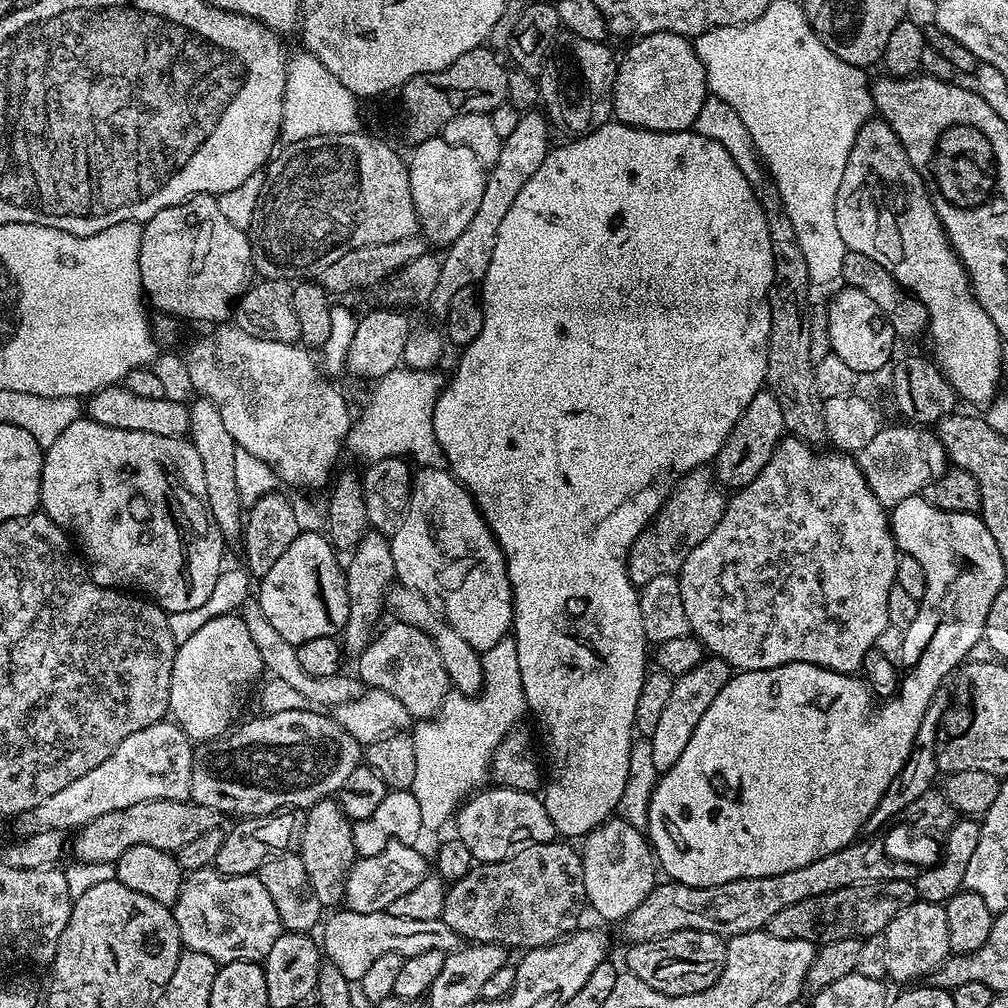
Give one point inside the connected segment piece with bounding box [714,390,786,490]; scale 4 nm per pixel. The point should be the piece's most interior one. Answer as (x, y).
(758, 431)

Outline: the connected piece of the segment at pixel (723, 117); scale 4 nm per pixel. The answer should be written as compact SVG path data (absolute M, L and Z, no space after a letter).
M709 95L703 102L703 108L698 112L698 118L693 124L694 130L704 137L716 140L727 152L734 158L736 165L742 170L744 176L751 182L755 191L755 196L763 205L768 218L768 228L774 236L780 236L785 233L787 244L792 248L800 248L797 244L797 238L793 235L793 226L788 221L788 216L784 213L784 204L781 202L781 195L778 192L777 184L773 182L771 176L764 168L756 148L753 146L753 140L750 138L749 131L742 123L742 118L738 117L738 112L734 110L729 103L722 101L714 95Z

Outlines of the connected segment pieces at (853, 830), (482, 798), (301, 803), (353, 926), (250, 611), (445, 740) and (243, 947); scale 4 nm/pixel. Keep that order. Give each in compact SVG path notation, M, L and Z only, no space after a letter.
M915 495L906 498L904 501L898 502L890 508L890 523L892 525L892 537L896 539L897 549L903 555L910 558L918 558L918 562L922 566L922 570L926 574L926 590L924 597L920 599L920 609L918 610L918 618L914 618L914 622L910 622L910 626L904 629L904 641L902 642L902 650L904 658L902 661L902 675L898 681L898 694L883 701L884 708L868 708L861 716L852 716L852 712L848 708L844 708L844 680L845 673L835 672L829 668L822 666L814 666L810 662L790 662L783 664L777 668L767 668L766 670L754 670L753 672L737 671L731 680L726 682L726 686L722 686L722 690L718 694L718 698L714 698L714 702L710 702L710 710L706 710L706 714L702 714L702 718L698 722L698 726L694 726L694 734L690 738L690 742L686 742L686 750L682 750L682 758L678 758L678 762L674 762L674 766L670 766L670 770L663 773L656 783L656 788L653 790L649 804L648 825L646 827L646 836L652 845L652 851L658 861L659 867L662 869L665 877L671 878L675 883L685 884L686 886L698 886L705 888L706 886L718 886L726 882L734 882L742 878L766 878L774 874L786 874L786 870L798 870L798 866L810 866L810 862L814 862L818 858L826 858L826 854L834 854L838 850L842 850L846 845L853 843L861 835L864 823L870 818L870 814L878 806L878 802L882 798L882 794L886 794L886 786L890 786L890 782L894 782L894 778L899 776L900 771L907 764L909 756L912 754L912 747L916 745L916 735L922 726L922 718L926 714L926 710L932 705L933 700L937 699L940 688L940 683L944 679L951 677L973 655L972 647L978 645L984 639L984 627L986 626L986 614L990 614L990 605L993 604L994 598L998 598L998 590L1005 587L1006 570L1002 566L1002 554L998 550L998 546L994 542L994 538L990 534L990 530L986 530L983 520L975 512L947 512L946 510L938 510L938 506L930 506L930 502L924 500L923 495Z
M491 787L465 799L454 816L455 839L466 842L466 850L470 850L473 861L482 864L502 862L530 846L551 844L557 839L554 822L550 822L550 814L546 814L543 799L537 793L535 796L535 791Z
M285 710L281 713L260 714L257 720L245 719L239 726L233 727L231 731L220 737L219 740L209 740L201 743L195 749L192 757L192 795L195 803L212 808L215 812L236 816L232 818L251 818L253 816L264 816L268 812L279 812L281 808L298 808L307 810L318 801L331 797L340 791L346 778L353 773L354 769L362 764L362 746L353 736L346 734L343 728L336 723L331 715L320 710Z
M336 910L329 916L332 917L329 920L327 917L322 924L322 952L327 963L338 966L338 970L346 974L349 982L359 982L362 974L366 974L366 970L370 970L370 966L374 966L374 961L382 958L382 954L397 952L405 958L422 954L422 950L438 950L447 954L462 944L461 937L454 930L450 930L450 926L446 926L442 918L418 922L414 918L398 918L386 910L374 914Z
M247 599L242 607L242 615L246 622L246 630L250 630L250 638L254 638L254 646L258 646L258 654L264 663L265 673L269 677L282 679L287 685L294 686L295 690L309 699L312 706L320 710L334 710L340 704L357 700L366 691L365 685L361 684L355 675L337 674L330 678L314 678L312 674L306 674L306 670L302 670L302 665L298 662L296 645L286 642L286 638L282 638L282 634L278 634L278 630L270 626L266 614L262 614L259 599Z
M505 638L499 640L493 648L483 652L480 665L484 671L480 696L472 694L460 694L464 696L445 695L444 706L435 718L429 719L417 732L411 733L414 742L414 782L411 792L414 798L418 798L418 811L422 813L424 828L440 828L444 823L453 819L458 805L473 791L472 783L486 776L476 764L485 763L486 758L491 757L505 735L517 727L520 715L525 715L524 691L522 690L522 674L518 670L518 650L515 639Z
M209 866L199 868L197 872L189 872L184 877L184 885L178 894L175 904L171 905L174 918L178 922L178 934L180 935L181 945L189 952L197 952L198 954L210 954L210 958L214 958L216 965L229 964L230 962L238 962L239 960L255 960L263 961L266 954L270 954L270 946L274 946L274 942L280 937L282 925L280 923L280 915L274 906L274 898L270 898L270 894L266 894L266 886L262 886L259 875L250 876L223 876L217 872L215 867Z

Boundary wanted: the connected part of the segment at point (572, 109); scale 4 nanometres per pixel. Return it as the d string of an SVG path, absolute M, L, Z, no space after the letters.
M568 34L553 48L538 77L541 101L546 105L546 115L553 125L564 132L572 132L573 137L587 136L588 133L603 129L612 116L612 91L616 81L617 57L612 57L608 44L598 41L587 41L578 35Z

